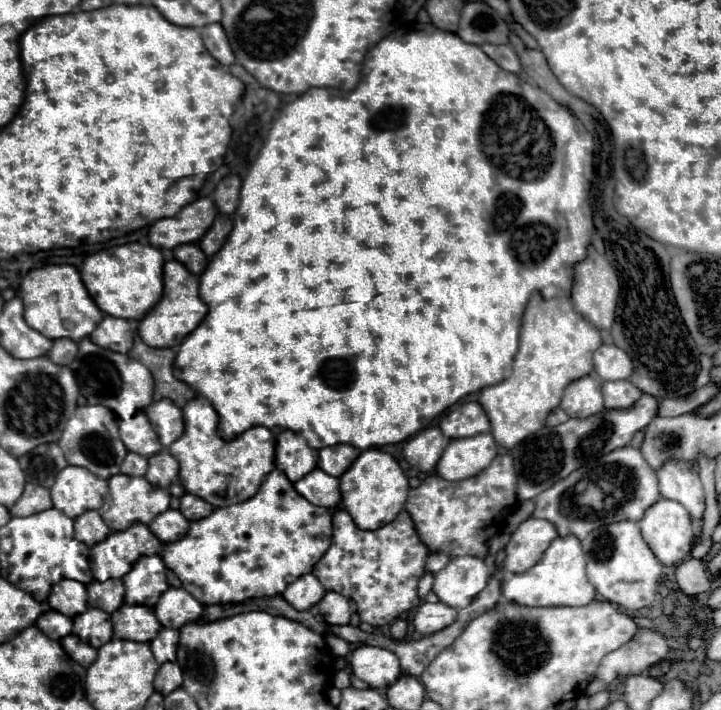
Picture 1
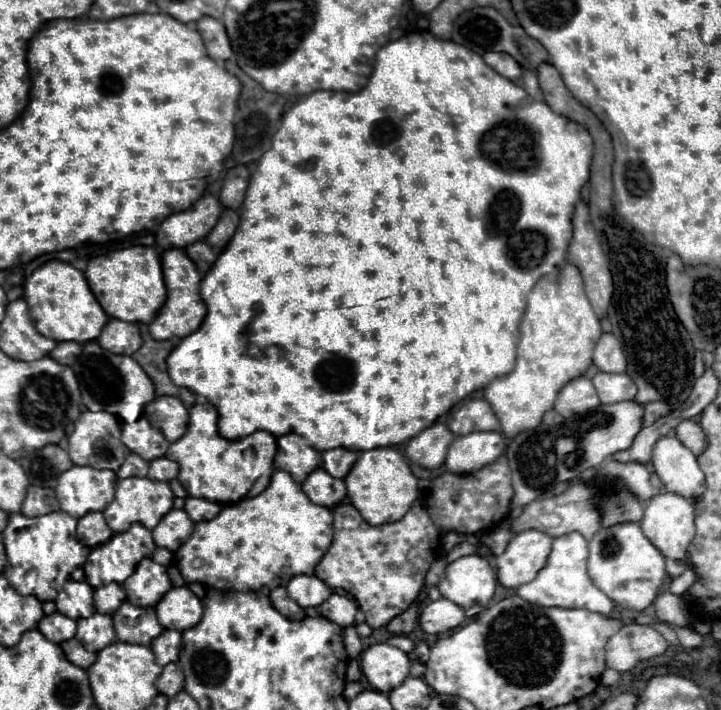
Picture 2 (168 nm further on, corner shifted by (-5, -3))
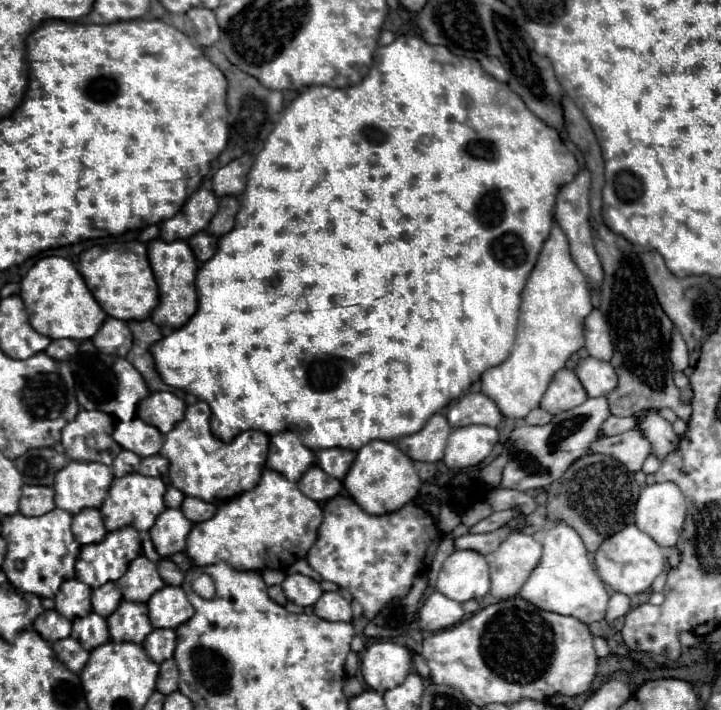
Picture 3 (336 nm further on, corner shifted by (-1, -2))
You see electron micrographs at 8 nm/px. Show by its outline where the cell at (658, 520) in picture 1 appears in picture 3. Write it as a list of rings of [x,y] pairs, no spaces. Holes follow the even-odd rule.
[[[675,482],[651,484],[641,490],[635,506],[635,524],[659,546],[677,544],[687,516],[687,500]]]

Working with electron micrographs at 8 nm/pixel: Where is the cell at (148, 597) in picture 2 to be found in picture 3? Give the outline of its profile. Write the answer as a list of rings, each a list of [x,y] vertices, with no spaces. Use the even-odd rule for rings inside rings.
[[[143,554],[131,562],[129,570],[119,578],[117,586],[121,588],[121,594],[129,602],[147,602],[155,590],[161,590],[165,582],[161,580],[157,566],[147,560]]]

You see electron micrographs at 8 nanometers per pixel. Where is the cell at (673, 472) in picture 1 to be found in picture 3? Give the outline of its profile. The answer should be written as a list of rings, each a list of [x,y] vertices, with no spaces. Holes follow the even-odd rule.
[[[657,410],[645,412],[643,420],[639,422],[641,432],[651,442],[653,454],[663,462],[671,452],[677,452],[679,448],[679,436],[673,432],[671,424],[659,416]]]

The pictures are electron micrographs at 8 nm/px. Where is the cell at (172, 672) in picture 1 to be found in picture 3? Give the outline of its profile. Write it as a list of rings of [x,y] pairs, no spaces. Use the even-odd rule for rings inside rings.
[[[171,658],[161,664],[161,672],[157,678],[157,690],[161,694],[171,694],[177,690],[177,684],[179,684],[179,670],[177,670],[175,660]]]

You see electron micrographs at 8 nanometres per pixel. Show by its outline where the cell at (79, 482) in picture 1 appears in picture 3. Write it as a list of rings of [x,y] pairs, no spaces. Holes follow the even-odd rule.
[[[69,462],[59,474],[55,474],[55,504],[61,510],[67,510],[71,514],[81,512],[83,508],[99,508],[103,504],[103,498],[107,496],[109,484],[113,480],[111,468],[103,466],[99,462]]]

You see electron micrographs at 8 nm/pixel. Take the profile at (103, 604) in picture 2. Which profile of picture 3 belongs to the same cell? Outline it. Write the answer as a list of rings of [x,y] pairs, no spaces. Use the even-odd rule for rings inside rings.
[[[107,582],[99,588],[95,588],[91,594],[93,612],[97,612],[99,616],[105,616],[105,618],[115,612],[119,602],[121,602],[121,590],[115,586],[115,582]]]

